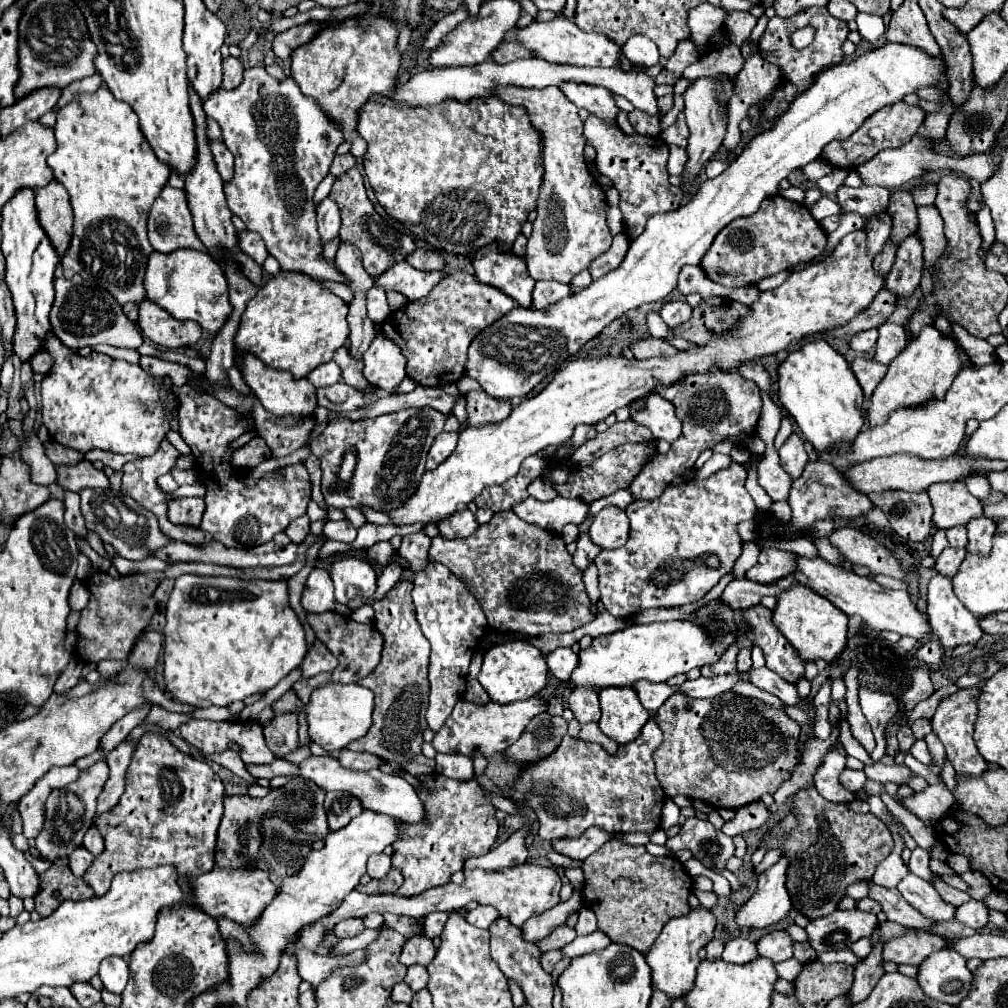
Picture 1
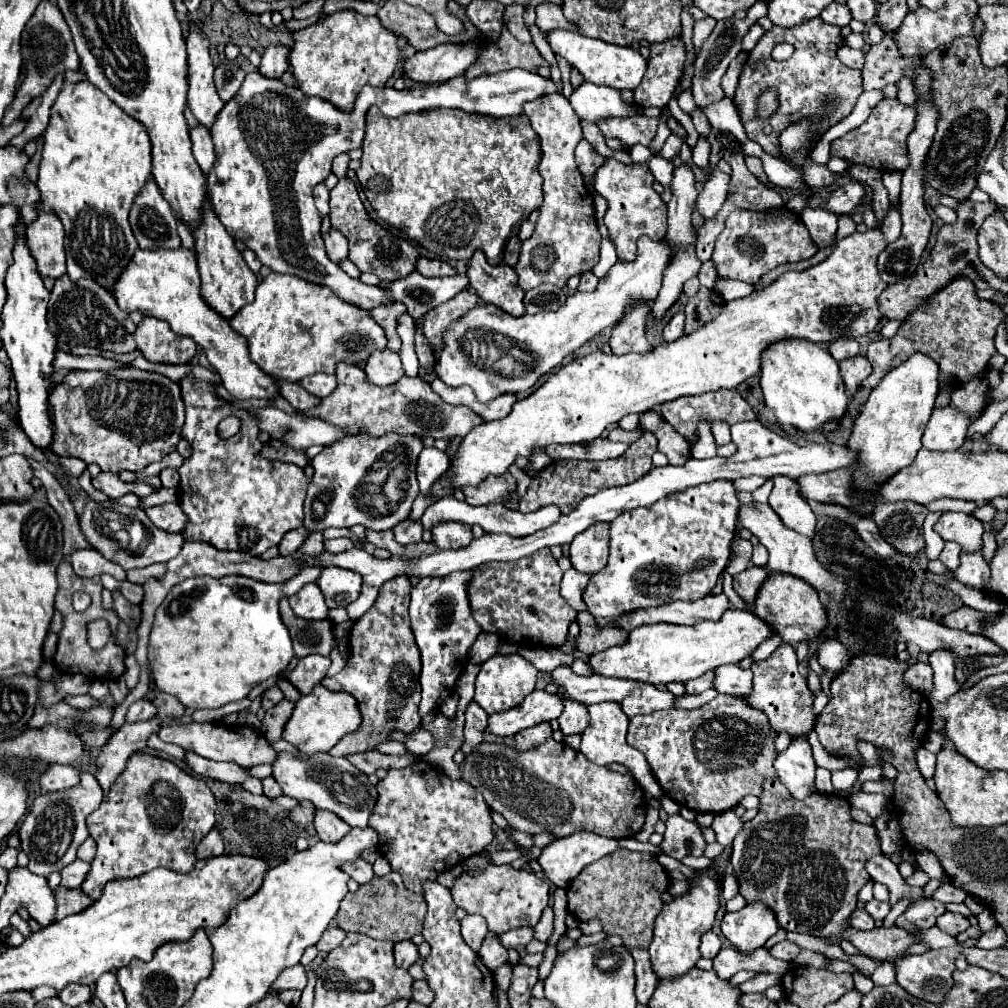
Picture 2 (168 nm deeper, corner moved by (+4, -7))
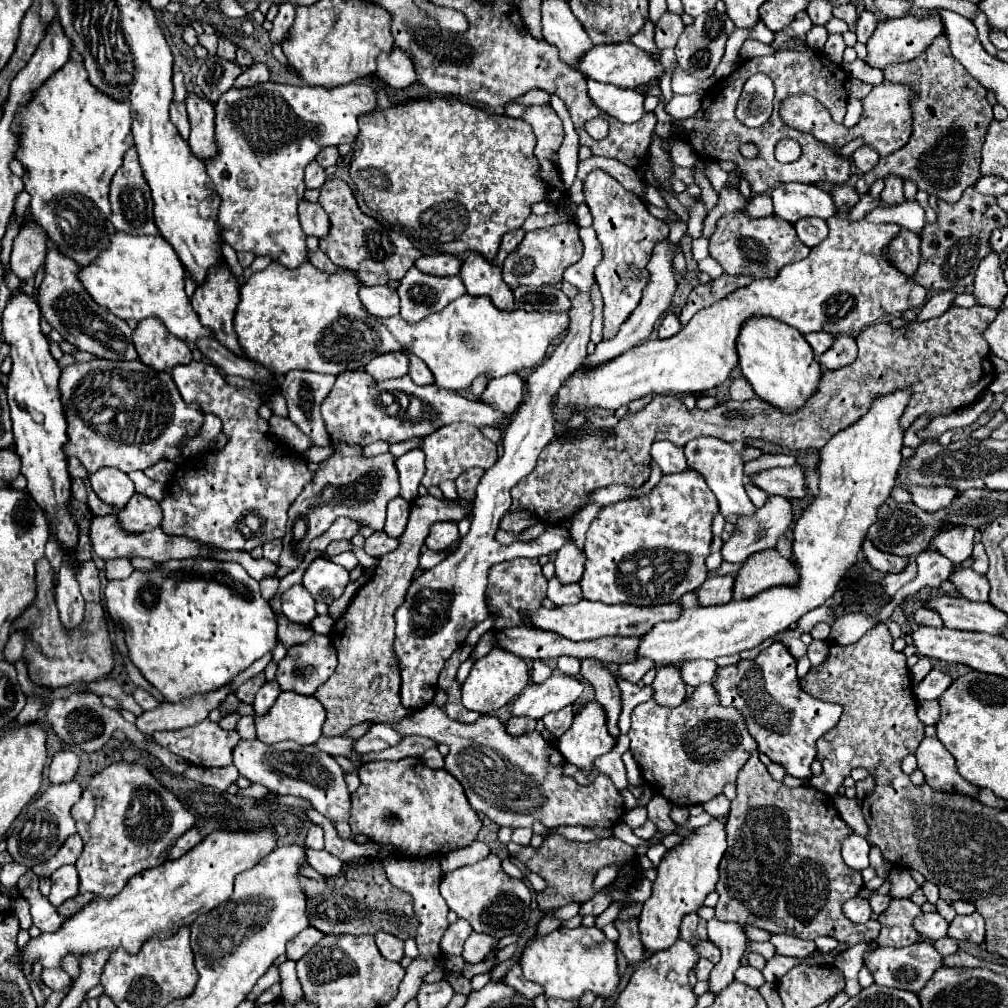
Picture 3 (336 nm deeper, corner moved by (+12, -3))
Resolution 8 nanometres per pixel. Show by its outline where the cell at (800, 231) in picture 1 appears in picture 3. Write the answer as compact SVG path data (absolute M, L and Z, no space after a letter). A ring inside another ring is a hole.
M731 212L725 214L719 224L715 234L711 236L709 242L709 254L723 266L723 270L731 276L753 276L753 278L775 278L777 272L791 262L803 260L809 252L809 246L805 246L793 224L777 218L777 216L767 216L767 218L749 218L741 212Z

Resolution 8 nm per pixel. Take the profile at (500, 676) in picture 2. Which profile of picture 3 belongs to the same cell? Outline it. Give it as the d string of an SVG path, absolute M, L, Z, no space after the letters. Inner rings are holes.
M493 648L487 656L479 658L473 664L467 680L463 682L463 686L461 686L463 706L469 710L475 710L479 714L489 714L501 706L505 706L515 696L519 696L519 692L527 686L527 680L529 680L529 674L527 674L527 664L523 662L523 658L519 658L507 650L501 650L501 648Z

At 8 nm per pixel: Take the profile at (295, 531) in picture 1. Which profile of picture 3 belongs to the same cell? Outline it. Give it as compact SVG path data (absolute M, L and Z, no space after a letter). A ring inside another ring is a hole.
M271 540L271 542L263 544L263 558L265 560L277 562L279 554L281 554L281 540Z

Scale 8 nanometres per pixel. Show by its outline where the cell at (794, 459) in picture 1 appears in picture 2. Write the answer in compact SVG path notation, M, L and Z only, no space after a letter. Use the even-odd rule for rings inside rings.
M775 476L775 486L769 496L769 506L781 516L781 520L787 524L787 528L813 538L817 528L815 512L809 508L809 504L799 496L799 486L789 476Z

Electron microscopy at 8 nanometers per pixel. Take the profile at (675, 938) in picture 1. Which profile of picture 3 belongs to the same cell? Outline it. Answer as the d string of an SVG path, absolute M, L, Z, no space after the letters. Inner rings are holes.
M711 820L709 824L695 828L689 836L683 838L681 844L671 848L657 866L657 878L653 882L651 898L643 904L639 916L639 932L645 950L659 952L675 944L679 936L681 918L689 912L697 912L703 906L703 900L709 892L715 890L719 880L719 862L727 850L725 840L725 822Z

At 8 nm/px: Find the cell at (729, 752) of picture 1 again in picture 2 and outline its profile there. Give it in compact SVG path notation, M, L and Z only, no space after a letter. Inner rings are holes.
M719 694L715 700L707 702L697 710L659 710L647 716L633 716L629 722L627 742L641 750L647 758L657 782L663 792L677 804L695 810L695 812L727 812L735 808L743 796L763 794L763 780L777 778L773 760L777 758L775 750L777 732L771 728L767 716L751 708L743 698L733 698Z

